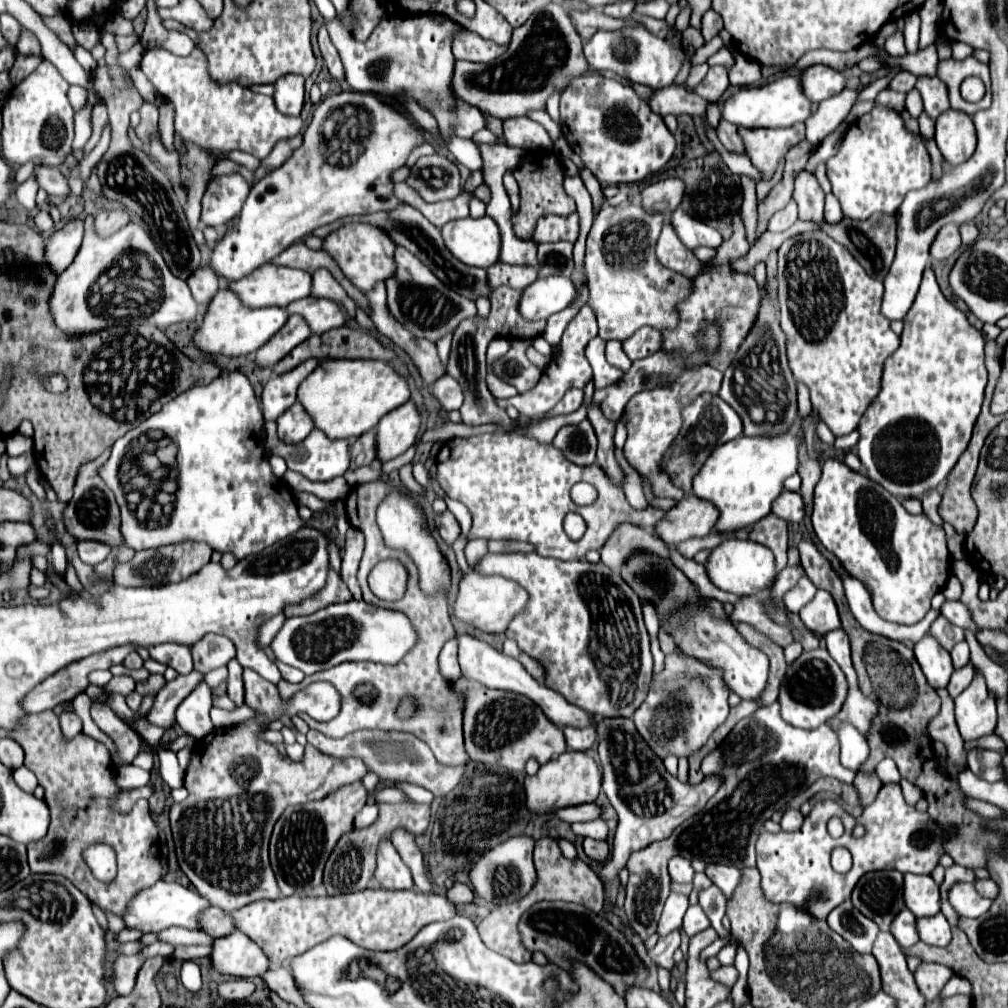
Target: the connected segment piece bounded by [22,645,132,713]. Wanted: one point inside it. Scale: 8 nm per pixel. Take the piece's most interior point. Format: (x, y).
(62, 687)

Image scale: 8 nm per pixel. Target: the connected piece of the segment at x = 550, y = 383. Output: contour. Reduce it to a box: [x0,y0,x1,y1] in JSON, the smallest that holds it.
[498,305,598,417]

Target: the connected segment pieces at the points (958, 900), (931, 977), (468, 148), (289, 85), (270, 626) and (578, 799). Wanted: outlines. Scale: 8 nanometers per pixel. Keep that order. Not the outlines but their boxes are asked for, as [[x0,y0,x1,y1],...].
[[950,883,992,917],[914,963,952,1001],[448,139,482,171],[274,75,304,115],[258,613,286,649],[526,751,602,813]]

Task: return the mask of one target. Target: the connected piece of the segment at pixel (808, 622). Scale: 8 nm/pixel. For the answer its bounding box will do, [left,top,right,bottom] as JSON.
[800,591,842,635]

